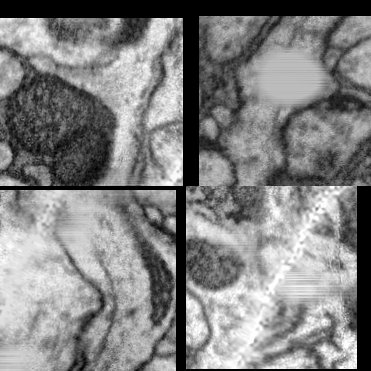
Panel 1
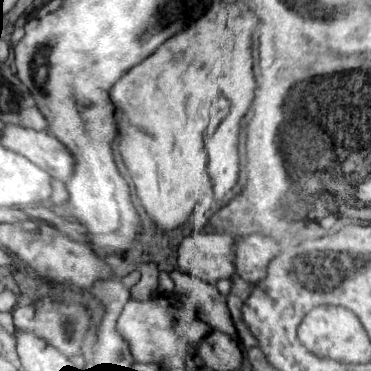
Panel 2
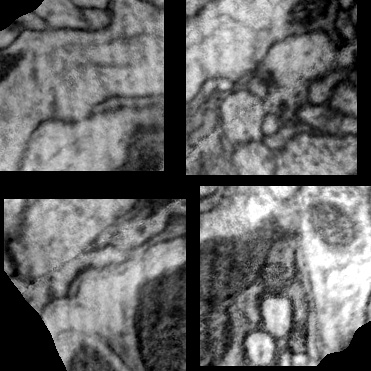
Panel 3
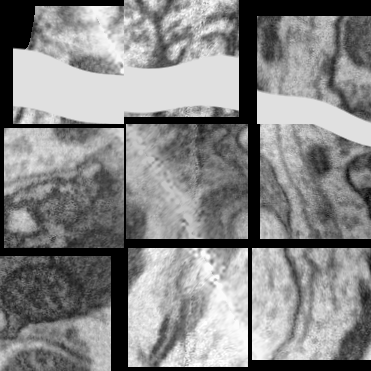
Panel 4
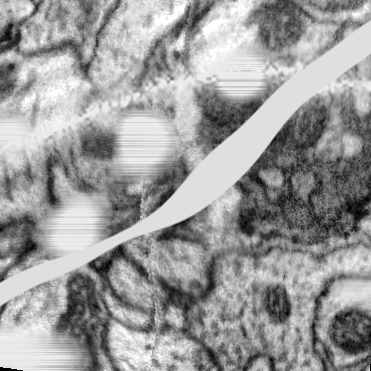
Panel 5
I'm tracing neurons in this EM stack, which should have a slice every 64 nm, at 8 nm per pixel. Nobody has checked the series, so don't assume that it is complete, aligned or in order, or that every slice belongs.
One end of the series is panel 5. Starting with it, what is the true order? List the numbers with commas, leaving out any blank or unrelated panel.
5, 4, 3, 1, 2

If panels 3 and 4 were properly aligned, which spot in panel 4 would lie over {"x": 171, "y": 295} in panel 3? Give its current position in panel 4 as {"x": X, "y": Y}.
{"x": 90, "y": 276}

